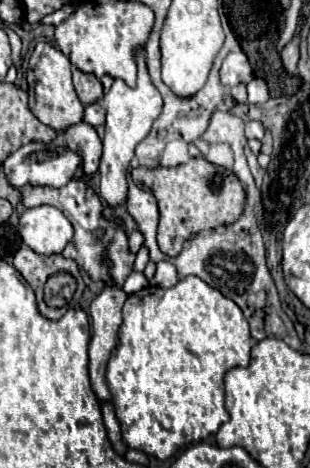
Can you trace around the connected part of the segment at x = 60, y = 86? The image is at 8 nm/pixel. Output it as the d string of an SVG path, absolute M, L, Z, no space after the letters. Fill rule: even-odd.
M36 43L34 53L28 63L26 79L28 79L28 95L30 95L30 111L54 131L64 131L72 123L82 121L84 107L72 85L70 59L50 43Z

